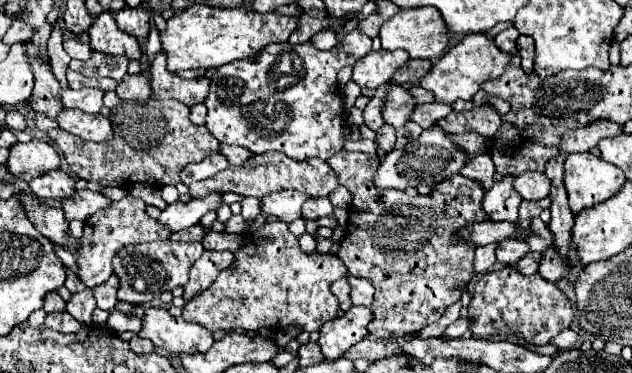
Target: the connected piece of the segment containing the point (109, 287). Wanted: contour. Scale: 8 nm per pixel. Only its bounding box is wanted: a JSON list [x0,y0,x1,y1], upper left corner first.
[93,275,117,311]

